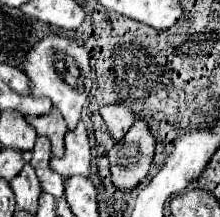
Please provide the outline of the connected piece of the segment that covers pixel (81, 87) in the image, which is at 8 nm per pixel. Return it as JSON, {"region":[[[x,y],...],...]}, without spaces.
{"region":[[[47,35],[27,53],[27,63],[23,71],[31,79],[33,97],[49,97],[53,107],[57,107],[61,115],[65,117],[67,129],[75,129],[81,119],[81,109],[91,89],[89,53],[81,45],[69,41],[67,37]]]}

